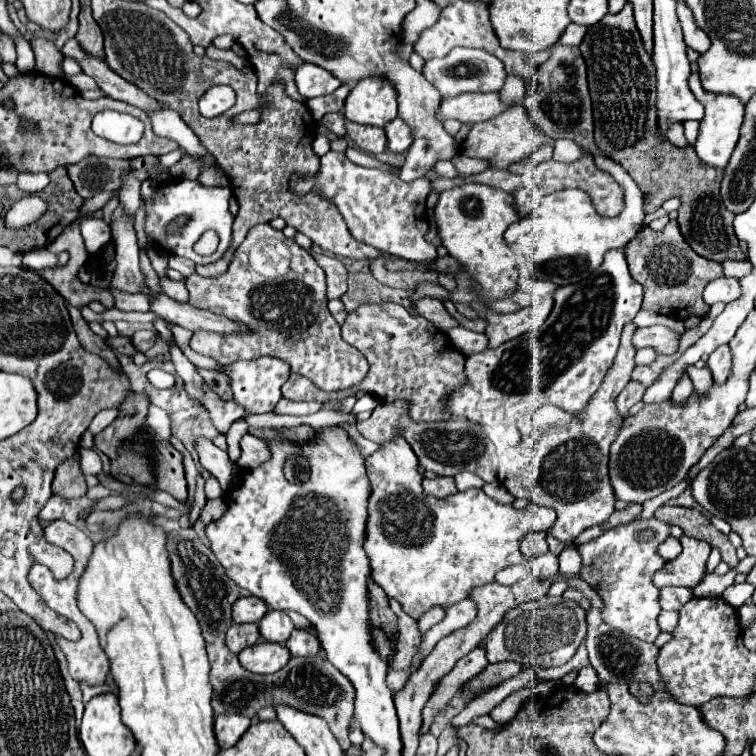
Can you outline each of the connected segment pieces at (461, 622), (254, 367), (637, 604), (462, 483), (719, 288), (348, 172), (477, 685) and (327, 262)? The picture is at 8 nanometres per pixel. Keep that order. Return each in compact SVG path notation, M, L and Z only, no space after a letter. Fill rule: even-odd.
M463 599L463 601L455 603L451 609L447 609L447 611L445 611L445 619L439 621L437 625L433 625L433 627L423 635L423 643L421 643L421 651L423 651L423 653L421 653L419 657L415 657L415 665L419 665L419 663L423 661L423 657L431 653L431 649L435 647L435 643L437 643L441 637L445 637L445 635L449 635L451 631L457 631L457 629L469 625L469 623L475 619L475 615L477 615L477 605L471 603L471 599Z
M263 355L259 359L235 361L231 365L225 365L221 369L221 373L229 379L229 387L231 387L231 393L233 393L233 401L237 405L241 405L247 413L259 415L259 413L275 411L275 405L281 399L281 387L289 379L291 369L281 359L275 359L271 355Z
M651 517L651 519L635 519L631 523L619 525L615 529L605 531L601 537L591 539L589 543L577 545L581 555L581 579L587 581L601 597L601 617L607 625L623 631L625 635L637 637L647 643L655 643L659 637L659 589L653 585L653 575L667 563L661 555L657 555L657 547L669 539L671 525ZM641 529L653 529L657 539L653 541L637 541L635 533Z
M463 471L463 473L459 473L459 475L455 475L453 477L455 479L455 485L457 485L457 489L459 491L467 491L467 489L471 489L471 487L483 487L483 479L481 477L477 477L475 473L469 473L469 471Z
M719 277L715 281L711 281L705 291L703 291L703 299L705 303L713 305L717 301L723 301L723 303L729 303L733 299L737 299L741 295L741 289L739 289L739 279L731 279L731 277Z
M329 151L327 155L321 157L319 175L291 177L289 187L295 193L319 191L321 195L331 199L339 207L351 235L361 243L367 243L375 249L381 249L389 255L409 259L409 261L435 259L435 247L423 239L429 227L427 217L425 217L427 215L425 199L431 187L429 177L403 183L397 175L389 171L359 167L351 163L345 157L345 153Z
M503 661L503 663L489 665L485 671L481 671L477 677L471 679L469 691L479 691L479 689L489 687L493 683L501 683L501 681L509 679L511 673L519 673L519 671L521 671L521 665L513 663L513 661Z
M313 253L327 275L327 299L341 299L347 291L347 269L337 257Z

